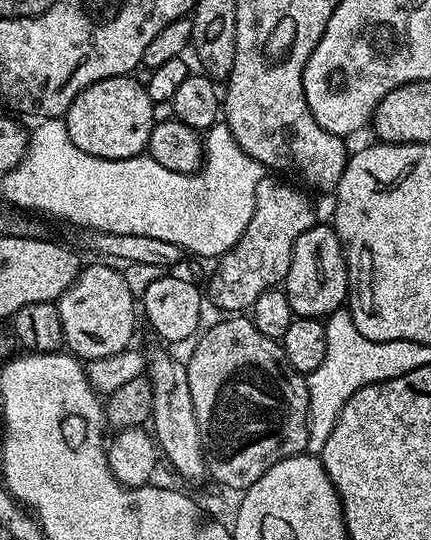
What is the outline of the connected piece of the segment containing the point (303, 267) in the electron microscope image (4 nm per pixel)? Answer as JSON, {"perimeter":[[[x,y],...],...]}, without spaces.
{"perimeter":[[[315,224],[298,236],[282,288],[288,293],[293,315],[298,318],[324,320],[345,305],[348,296],[348,262],[344,259],[344,245],[331,225]]]}

